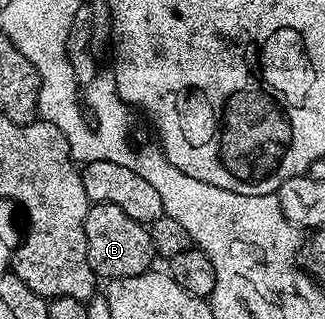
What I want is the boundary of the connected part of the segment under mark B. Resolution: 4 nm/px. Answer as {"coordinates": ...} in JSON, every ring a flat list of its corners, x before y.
{"coordinates":[[93,202,86,212,86,252,90,268,104,280,138,276,153,269,152,258,157,257,152,237,145,223,134,220,114,204]]}

